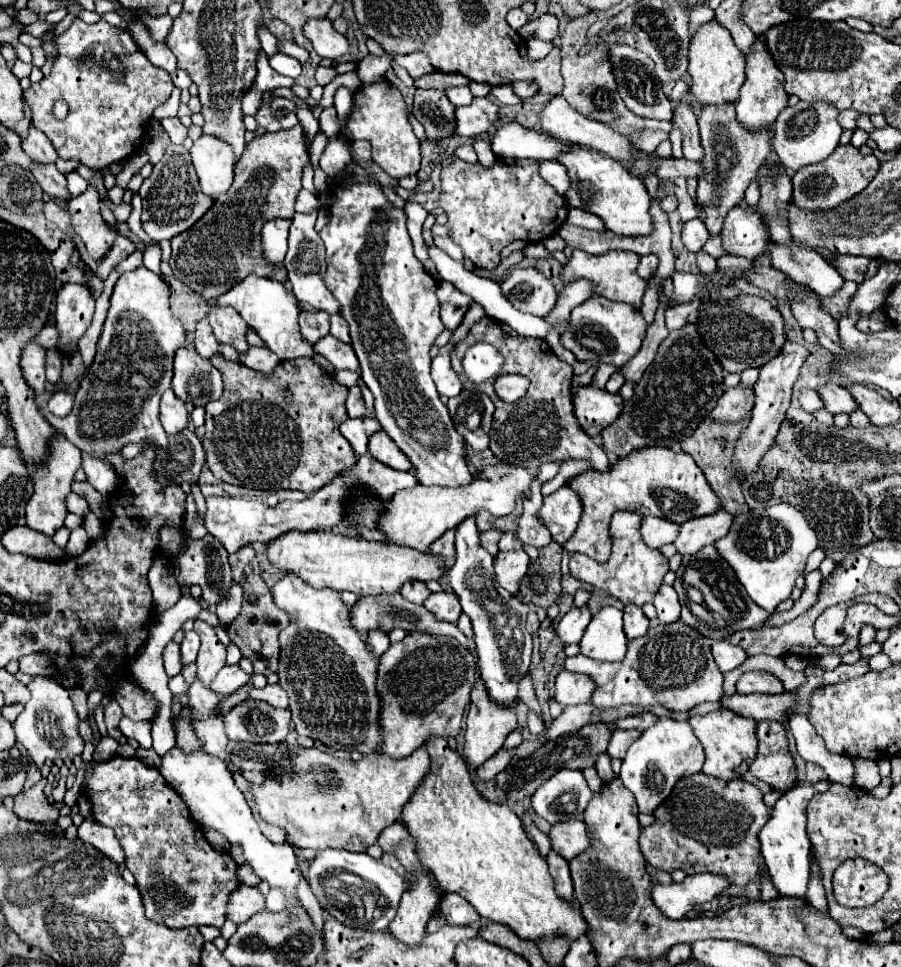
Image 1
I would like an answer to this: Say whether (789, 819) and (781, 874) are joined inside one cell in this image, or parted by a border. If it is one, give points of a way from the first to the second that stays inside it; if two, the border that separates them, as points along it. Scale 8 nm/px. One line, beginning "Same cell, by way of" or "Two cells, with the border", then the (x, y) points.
Same cell, by way of (786, 846)

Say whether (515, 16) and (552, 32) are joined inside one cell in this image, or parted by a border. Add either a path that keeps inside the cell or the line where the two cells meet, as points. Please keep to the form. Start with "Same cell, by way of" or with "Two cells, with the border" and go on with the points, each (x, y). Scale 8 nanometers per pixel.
Two cells, with the border (518, 31), (520, 30), (520, 28), (522, 28), (522, 26), (525, 26), (529, 22), (530, 18)

